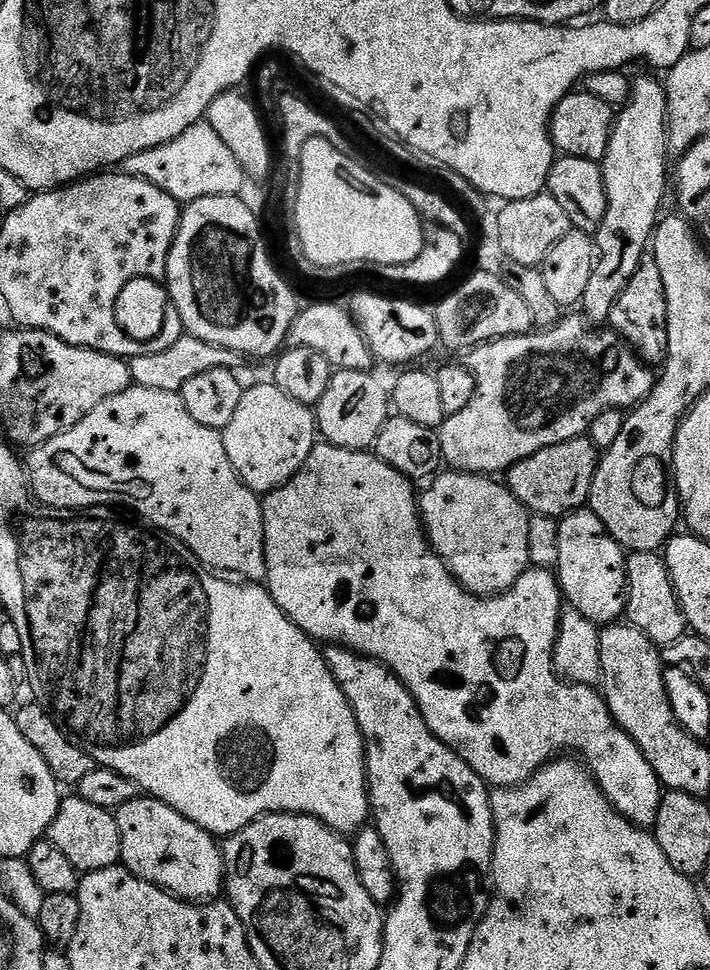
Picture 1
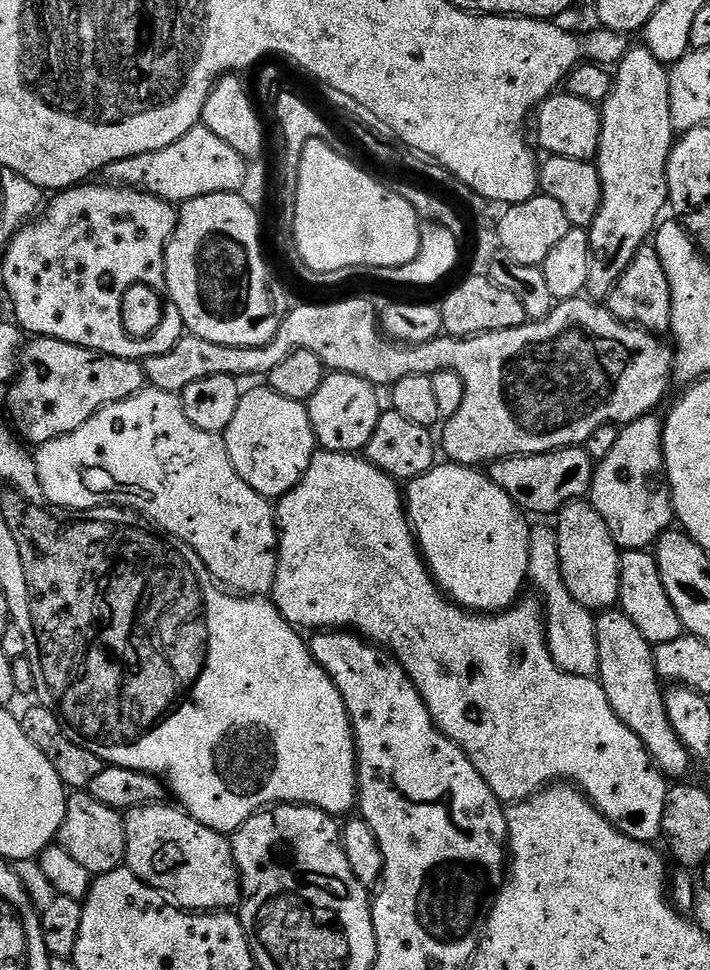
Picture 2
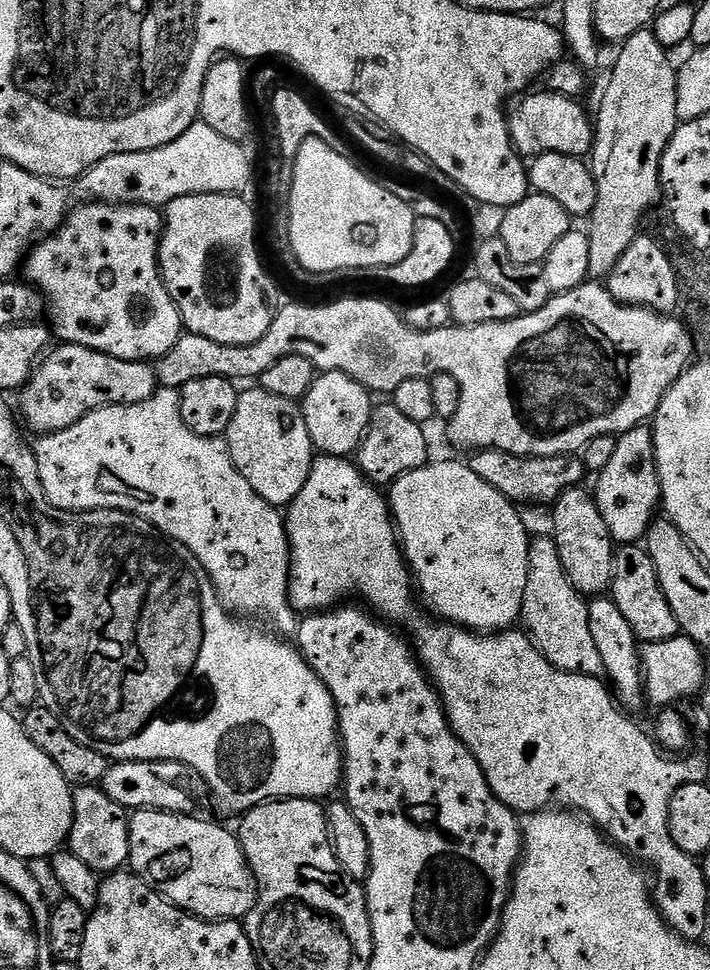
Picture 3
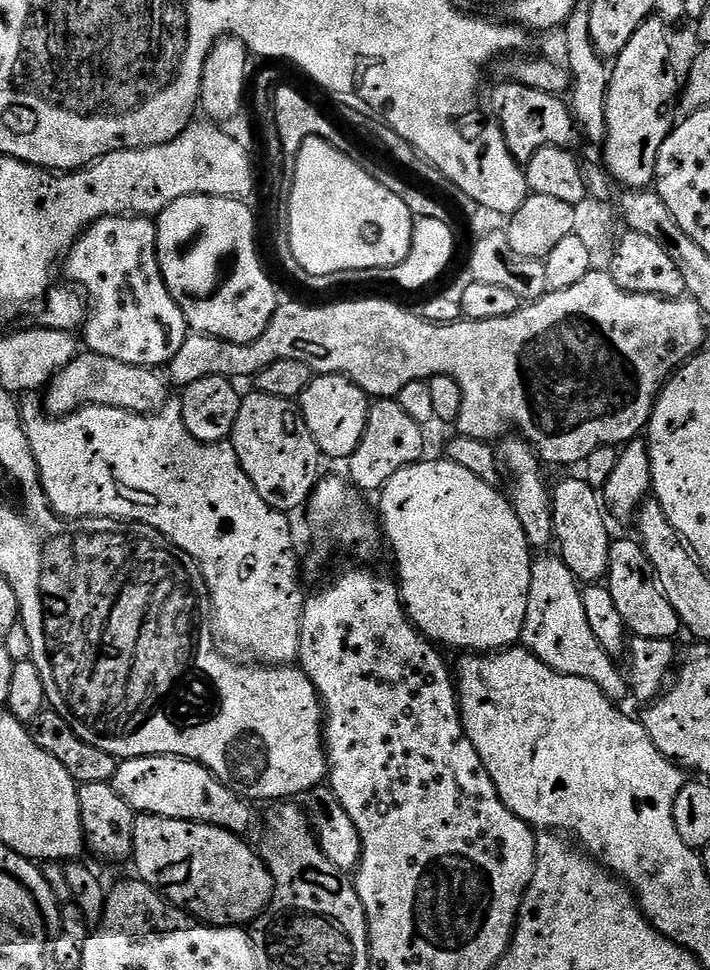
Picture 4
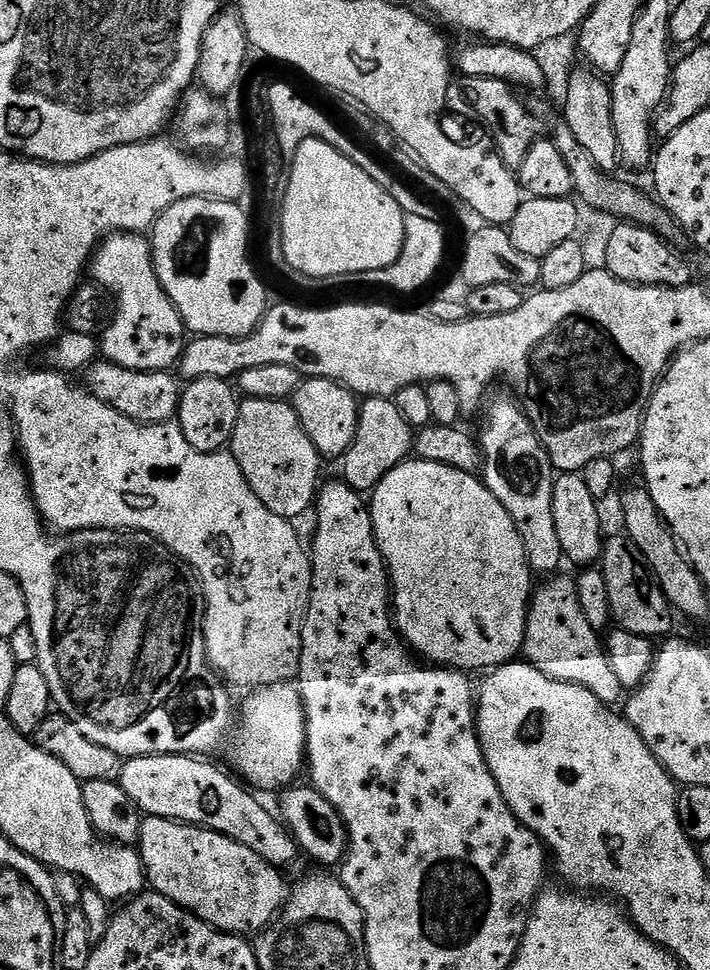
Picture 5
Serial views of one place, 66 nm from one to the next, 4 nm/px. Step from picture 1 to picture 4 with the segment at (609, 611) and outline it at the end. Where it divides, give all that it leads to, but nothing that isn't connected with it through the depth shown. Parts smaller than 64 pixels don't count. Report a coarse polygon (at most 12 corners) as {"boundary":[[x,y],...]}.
{"boundary":[[583,478],[550,492],[552,531],[570,574],[608,574],[606,509]]}

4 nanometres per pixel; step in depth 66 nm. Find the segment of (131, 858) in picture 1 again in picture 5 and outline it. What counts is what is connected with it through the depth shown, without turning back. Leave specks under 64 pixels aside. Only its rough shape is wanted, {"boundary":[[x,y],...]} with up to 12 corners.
{"boundary":[[144,816],[147,883],[217,932],[263,932],[281,869],[208,828]]}

